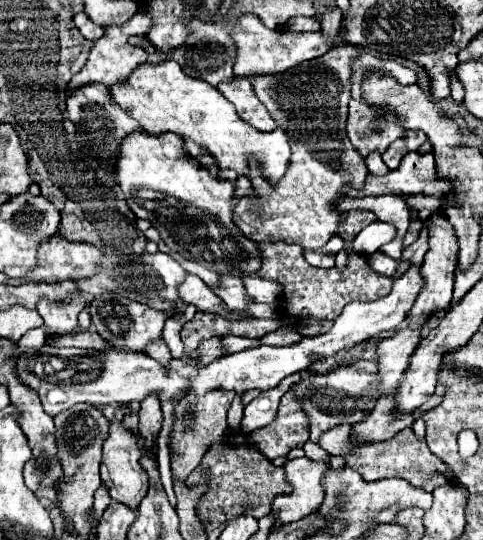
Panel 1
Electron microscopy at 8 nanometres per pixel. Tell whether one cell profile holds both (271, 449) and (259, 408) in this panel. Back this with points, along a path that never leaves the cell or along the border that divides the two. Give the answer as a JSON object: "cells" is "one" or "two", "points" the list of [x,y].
{"cells":"two","points":[[246,435],[256,429],[265,427],[276,418],[280,399],[292,388]]}

